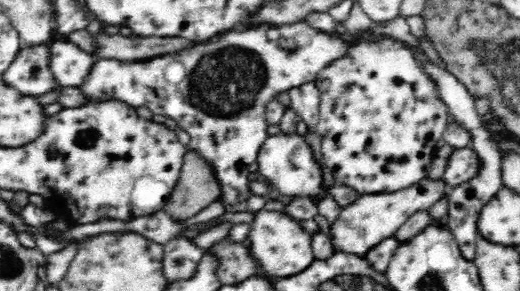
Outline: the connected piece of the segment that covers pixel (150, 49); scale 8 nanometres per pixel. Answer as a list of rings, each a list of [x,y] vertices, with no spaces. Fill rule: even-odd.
[[[99,35],[95,37],[99,43],[99,57],[103,59],[119,59],[119,61],[143,61],[159,55],[179,53],[183,49],[191,49],[197,43],[181,37],[121,37],[121,35]]]

